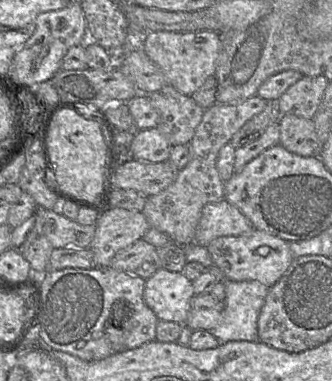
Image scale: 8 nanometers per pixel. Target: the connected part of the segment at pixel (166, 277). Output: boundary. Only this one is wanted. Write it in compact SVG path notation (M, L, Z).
M160 268L145 281L144 301L159 320L185 324L194 296L193 282L182 272Z

